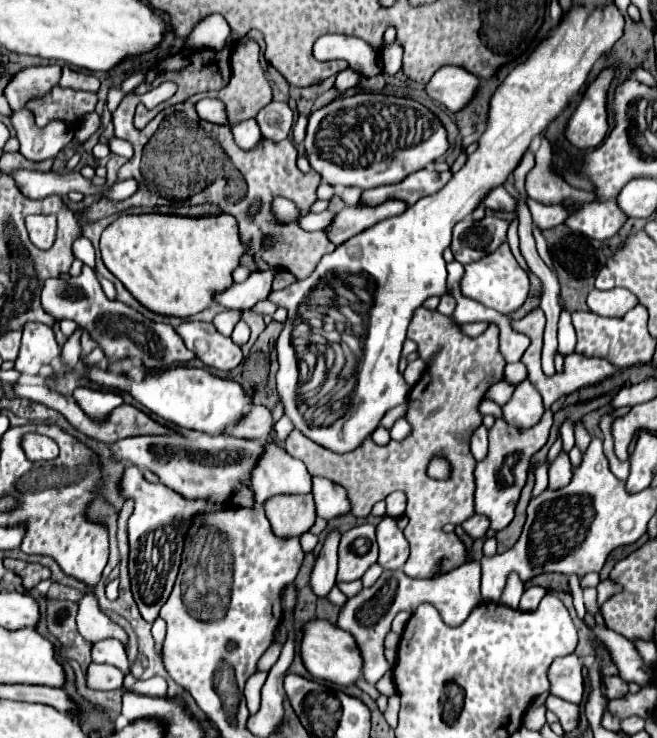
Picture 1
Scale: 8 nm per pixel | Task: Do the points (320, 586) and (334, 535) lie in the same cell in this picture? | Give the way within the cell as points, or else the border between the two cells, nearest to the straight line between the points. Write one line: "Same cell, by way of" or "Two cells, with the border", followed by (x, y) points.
Same cell, by way of (327, 580)

